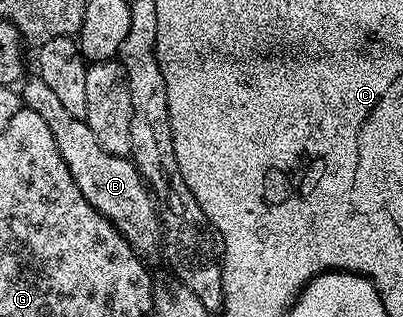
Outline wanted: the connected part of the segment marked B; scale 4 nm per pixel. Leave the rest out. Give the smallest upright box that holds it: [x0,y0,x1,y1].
[20,76,163,256]

